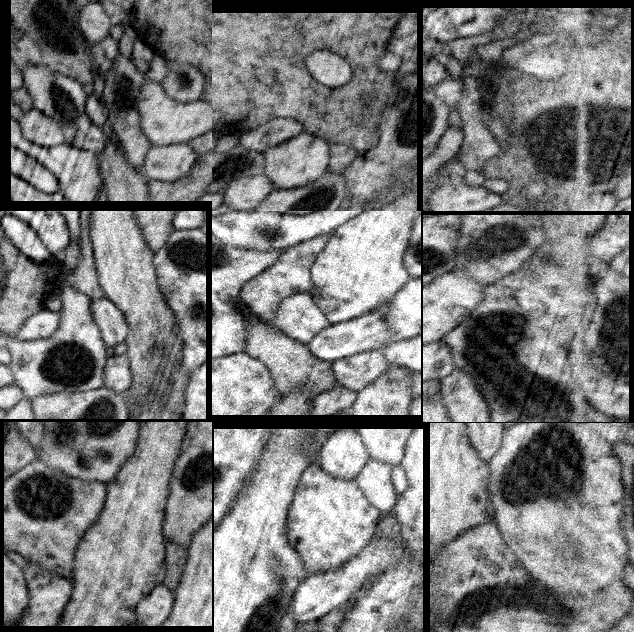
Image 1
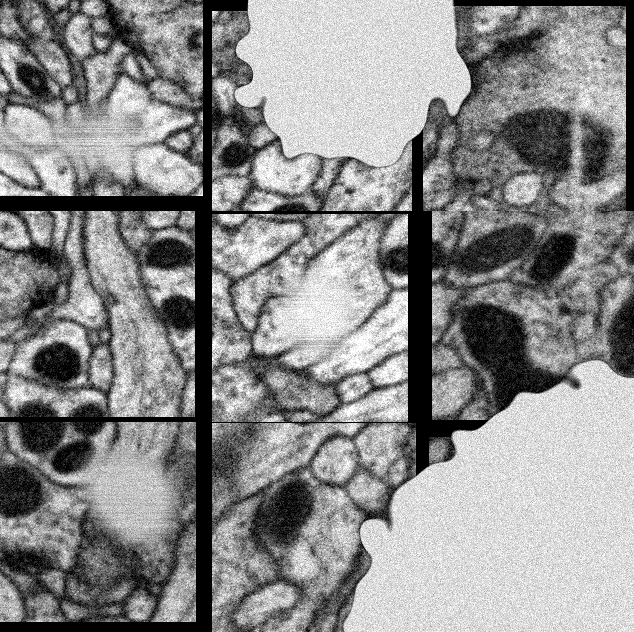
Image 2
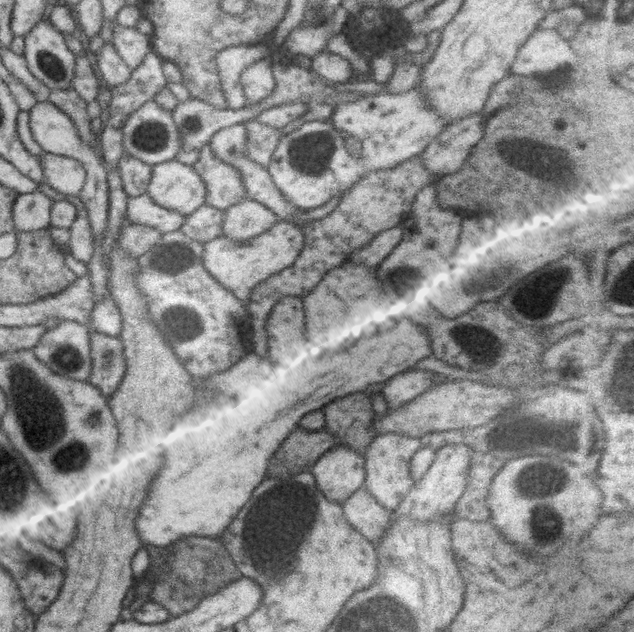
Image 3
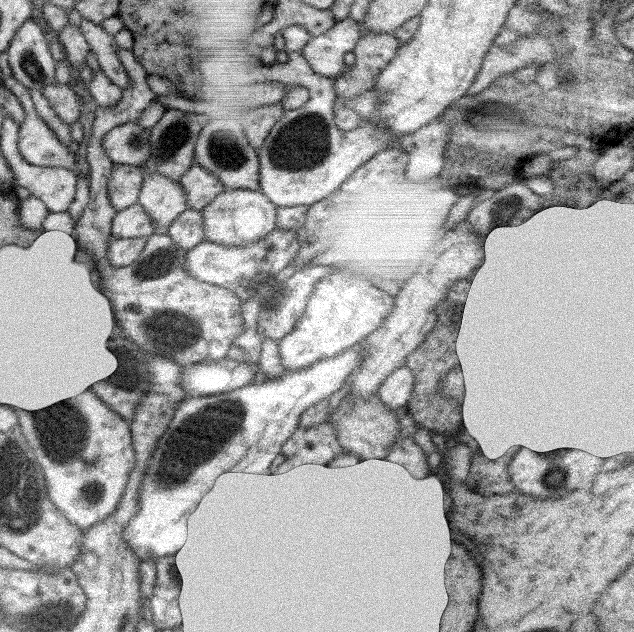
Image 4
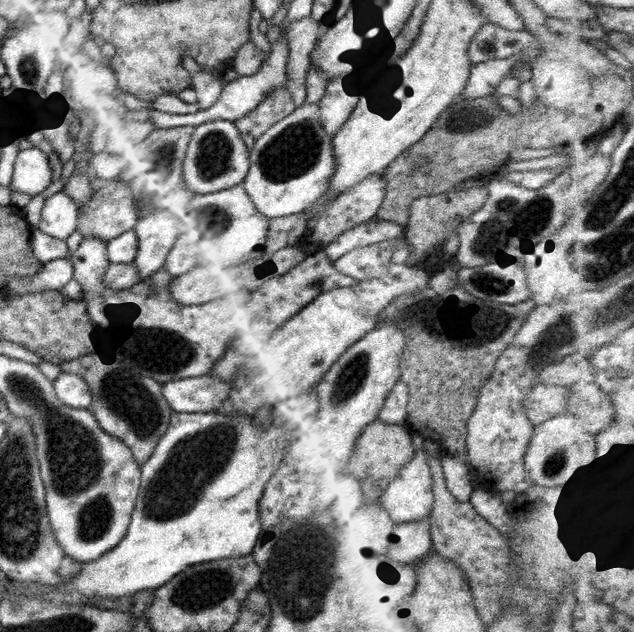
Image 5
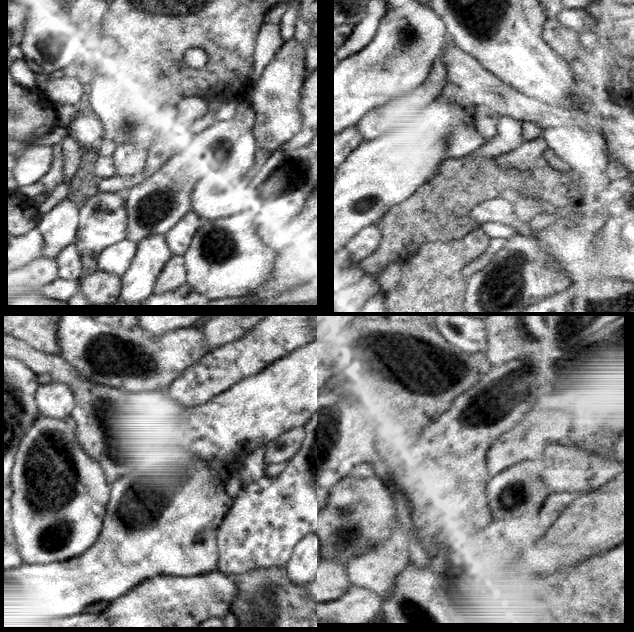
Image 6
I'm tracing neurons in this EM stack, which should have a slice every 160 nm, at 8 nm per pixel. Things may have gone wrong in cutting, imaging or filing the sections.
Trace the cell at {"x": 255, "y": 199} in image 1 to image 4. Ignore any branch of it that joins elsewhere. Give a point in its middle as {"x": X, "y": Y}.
{"x": 200, "y": 186}

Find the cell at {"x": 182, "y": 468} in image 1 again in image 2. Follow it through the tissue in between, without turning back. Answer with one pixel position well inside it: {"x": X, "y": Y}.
{"x": 229, "y": 399}

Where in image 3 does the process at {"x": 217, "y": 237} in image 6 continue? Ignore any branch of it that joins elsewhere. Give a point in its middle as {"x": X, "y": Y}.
{"x": 246, "y": 220}

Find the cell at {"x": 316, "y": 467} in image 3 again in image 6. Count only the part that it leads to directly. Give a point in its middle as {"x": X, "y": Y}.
{"x": 313, "y": 554}

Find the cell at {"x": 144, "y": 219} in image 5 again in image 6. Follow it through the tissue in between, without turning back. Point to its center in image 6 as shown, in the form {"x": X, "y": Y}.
{"x": 151, "y": 254}

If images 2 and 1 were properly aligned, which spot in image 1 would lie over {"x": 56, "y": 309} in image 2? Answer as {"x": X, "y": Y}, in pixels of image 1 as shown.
{"x": 68, "y": 311}

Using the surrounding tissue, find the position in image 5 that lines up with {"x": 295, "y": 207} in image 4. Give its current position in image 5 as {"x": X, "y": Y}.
{"x": 289, "y": 213}

